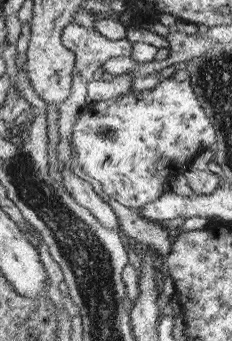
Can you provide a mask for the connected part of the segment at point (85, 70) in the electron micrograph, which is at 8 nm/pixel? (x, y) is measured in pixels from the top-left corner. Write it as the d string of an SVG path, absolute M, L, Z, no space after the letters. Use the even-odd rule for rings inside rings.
M69 23L62 30L60 39L65 48L75 53L74 72L79 72L85 82L96 79L107 59L116 56L129 57L133 44L131 37L110 40L96 28L87 28L75 23Z

